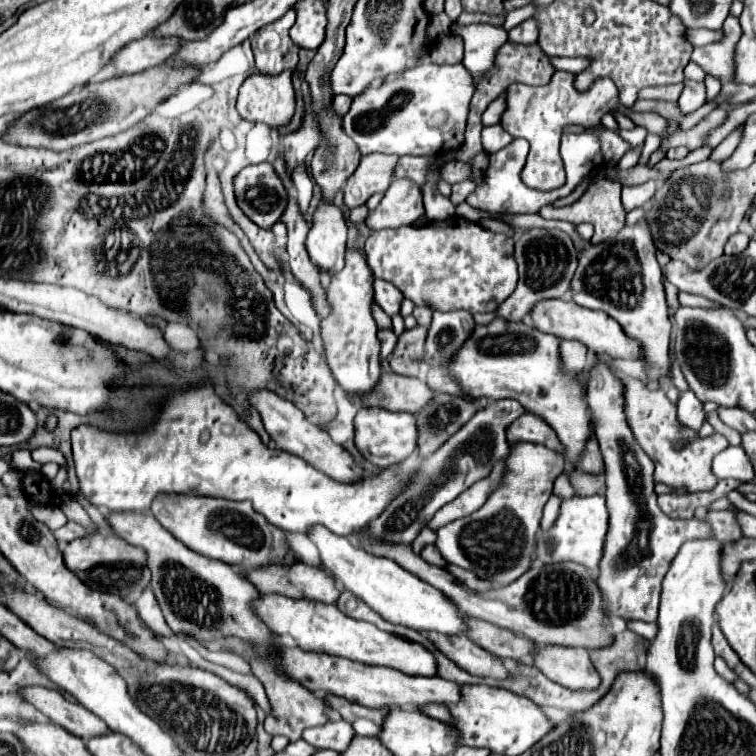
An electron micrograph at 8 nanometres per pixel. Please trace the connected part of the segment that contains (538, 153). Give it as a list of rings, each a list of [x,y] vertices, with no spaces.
[[[555,71],[555,75],[545,87],[513,83],[507,89],[507,109],[501,117],[501,125],[509,135],[523,137],[529,141],[530,149],[521,173],[523,183],[539,191],[551,191],[561,187],[565,183],[565,171],[559,157],[559,141],[563,129],[569,125],[581,125],[585,129],[595,127],[599,125],[601,115],[613,109],[625,111],[625,115],[629,115],[633,123],[643,125],[649,133],[655,133],[659,137],[669,131],[669,119],[661,117],[659,113],[631,113],[627,107],[621,107],[621,103],[617,103],[617,89],[613,87],[611,79],[599,79],[589,91],[577,91],[573,87],[573,73],[567,71]]]

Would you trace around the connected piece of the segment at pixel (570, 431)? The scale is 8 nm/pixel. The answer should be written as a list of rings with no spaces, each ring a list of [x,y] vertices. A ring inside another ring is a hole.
[[[493,319],[487,325],[475,325],[473,333],[447,363],[447,369],[467,395],[489,399],[511,397],[523,403],[527,411],[545,417],[565,445],[565,457],[569,461],[575,461],[585,449],[589,439],[589,407],[583,387],[573,375],[561,369],[557,337],[525,327],[523,323]]]

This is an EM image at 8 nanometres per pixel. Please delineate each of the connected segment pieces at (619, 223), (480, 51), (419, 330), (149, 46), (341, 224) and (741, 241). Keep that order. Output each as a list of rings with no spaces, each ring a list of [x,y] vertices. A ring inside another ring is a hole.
[[[601,179],[599,183],[591,183],[589,189],[573,205],[559,207],[559,209],[547,205],[545,209],[539,211],[539,215],[545,217],[545,219],[563,219],[563,221],[569,221],[569,223],[589,221],[595,227],[593,243],[601,243],[601,241],[609,239],[609,235],[617,235],[617,231],[621,231],[621,227],[625,227],[625,215],[627,213],[621,205],[621,185],[615,183],[615,181],[609,181],[609,179]]]
[[[465,25],[455,31],[465,41],[465,59],[463,65],[473,77],[477,87],[495,65],[499,47],[507,41],[507,31],[493,25]]]
[[[415,325],[413,329],[405,329],[399,335],[399,341],[393,349],[393,353],[387,357],[393,373],[397,375],[407,375],[407,377],[417,377],[419,375],[419,363],[421,355],[425,353],[425,339],[427,339],[427,329],[421,325]]]
[[[143,37],[133,43],[127,43],[121,51],[117,51],[109,65],[115,67],[117,75],[123,73],[137,73],[155,65],[165,63],[173,51],[177,51],[179,39],[153,39],[153,37]]]
[[[333,203],[329,207],[319,205],[307,237],[307,253],[311,263],[325,273],[341,271],[345,267],[345,241],[347,225],[343,219],[343,211]]]
[[[735,233],[729,237],[729,241],[725,243],[725,255],[737,255],[741,253],[749,243],[749,235],[747,233]]]

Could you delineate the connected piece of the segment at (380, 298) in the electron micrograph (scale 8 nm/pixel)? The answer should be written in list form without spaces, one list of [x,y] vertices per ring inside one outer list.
[[[375,279],[375,281],[373,281],[373,289],[375,289],[375,301],[377,301],[377,305],[379,305],[387,315],[399,313],[403,295],[401,295],[401,291],[399,291],[393,283],[389,283],[389,281],[385,281],[385,279]]]

